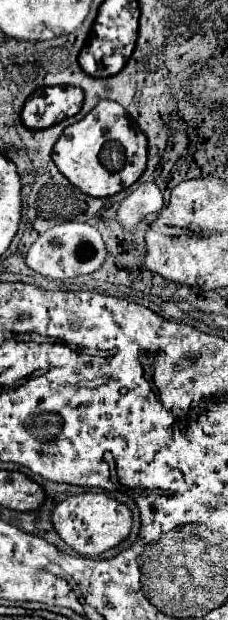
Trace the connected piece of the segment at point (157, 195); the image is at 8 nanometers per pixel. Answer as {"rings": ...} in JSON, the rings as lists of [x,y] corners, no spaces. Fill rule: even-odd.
{"rings":[[[142,183],[134,193],[130,193],[118,209],[118,221],[126,229],[134,229],[148,213],[156,213],[163,208],[164,200],[156,183]]]}

